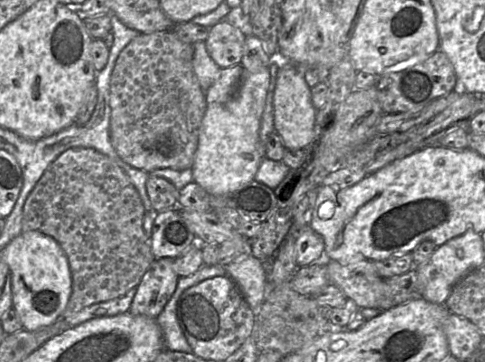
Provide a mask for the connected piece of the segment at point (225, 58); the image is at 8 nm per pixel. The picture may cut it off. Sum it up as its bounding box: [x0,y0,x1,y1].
[205,21,246,68]

